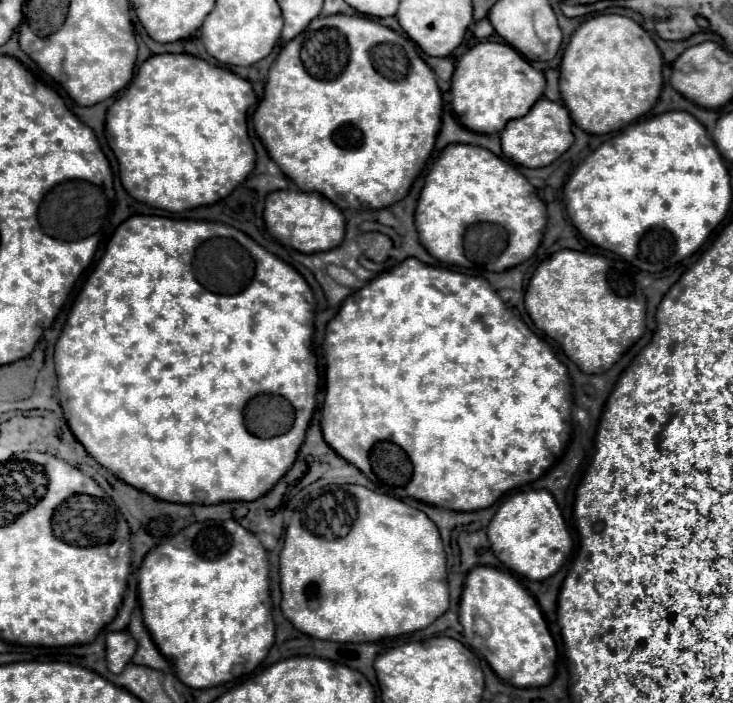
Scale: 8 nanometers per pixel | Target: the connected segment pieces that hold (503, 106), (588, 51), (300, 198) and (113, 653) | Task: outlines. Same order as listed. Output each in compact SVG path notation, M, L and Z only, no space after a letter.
M480 41L456 63L452 75L452 109L458 121L476 133L500 133L508 121L524 117L542 97L546 79L506 43Z
M596 15L570 37L560 65L560 93L572 121L592 135L626 127L648 113L662 89L662 55L650 35L630 17Z
M296 189L270 193L264 205L264 223L274 239L278 239L282 245L292 247L300 253L330 251L338 247L344 237L342 211L332 201L322 197L320 193L304 193Z
M114 631L106 635L106 661L112 673L122 673L136 651L136 641L128 631Z

